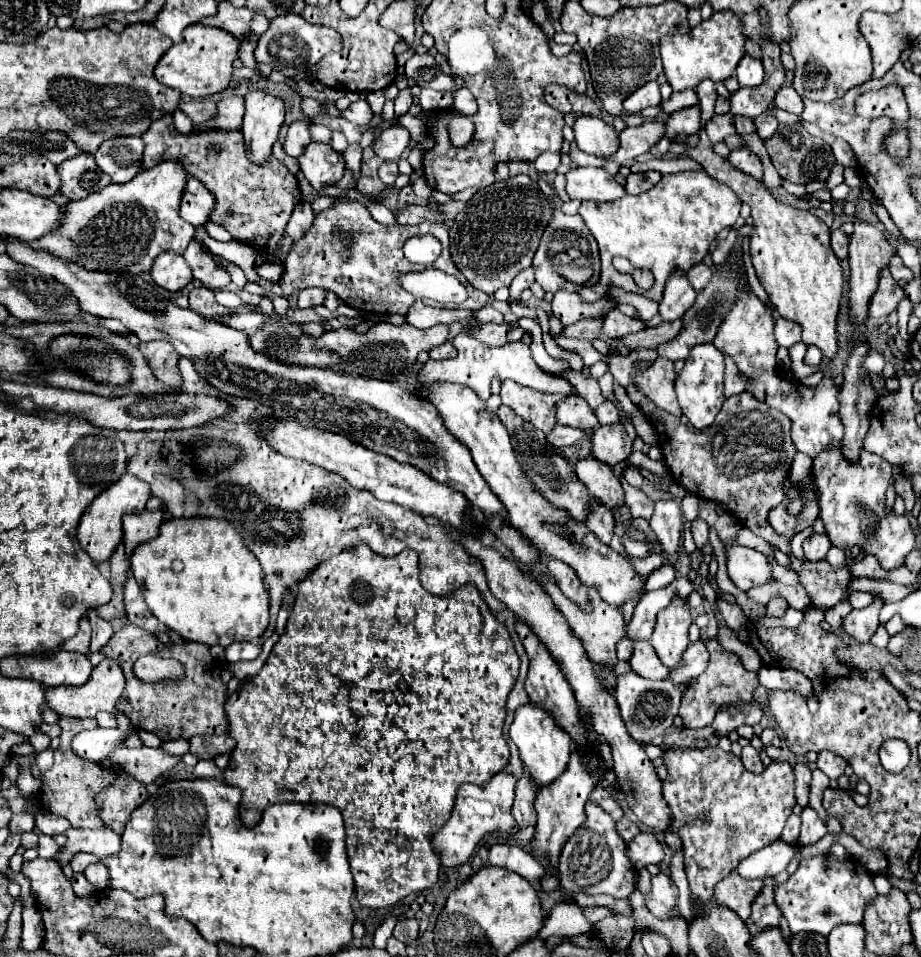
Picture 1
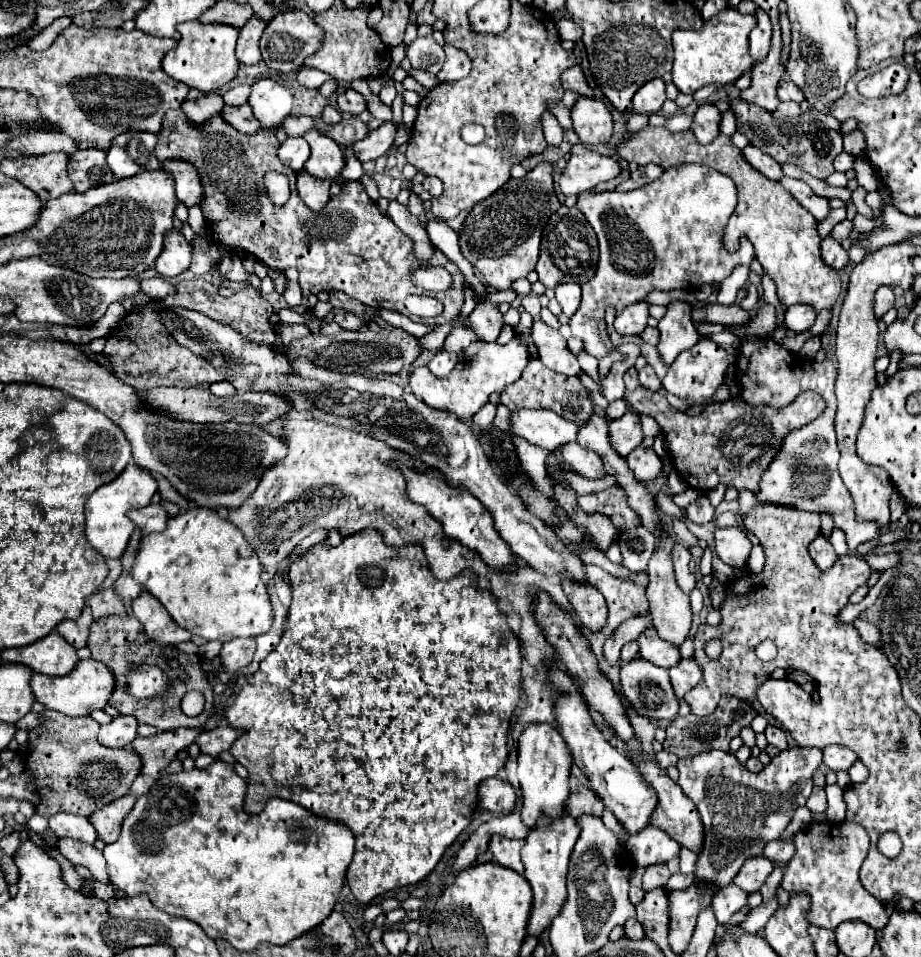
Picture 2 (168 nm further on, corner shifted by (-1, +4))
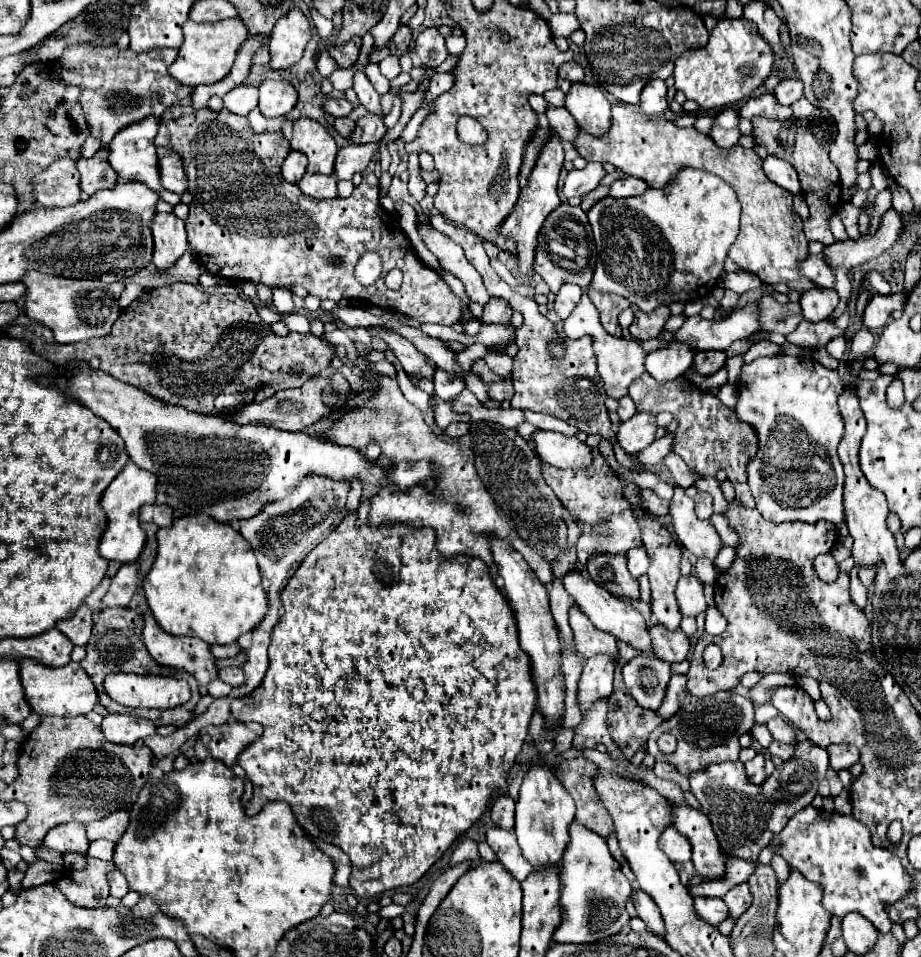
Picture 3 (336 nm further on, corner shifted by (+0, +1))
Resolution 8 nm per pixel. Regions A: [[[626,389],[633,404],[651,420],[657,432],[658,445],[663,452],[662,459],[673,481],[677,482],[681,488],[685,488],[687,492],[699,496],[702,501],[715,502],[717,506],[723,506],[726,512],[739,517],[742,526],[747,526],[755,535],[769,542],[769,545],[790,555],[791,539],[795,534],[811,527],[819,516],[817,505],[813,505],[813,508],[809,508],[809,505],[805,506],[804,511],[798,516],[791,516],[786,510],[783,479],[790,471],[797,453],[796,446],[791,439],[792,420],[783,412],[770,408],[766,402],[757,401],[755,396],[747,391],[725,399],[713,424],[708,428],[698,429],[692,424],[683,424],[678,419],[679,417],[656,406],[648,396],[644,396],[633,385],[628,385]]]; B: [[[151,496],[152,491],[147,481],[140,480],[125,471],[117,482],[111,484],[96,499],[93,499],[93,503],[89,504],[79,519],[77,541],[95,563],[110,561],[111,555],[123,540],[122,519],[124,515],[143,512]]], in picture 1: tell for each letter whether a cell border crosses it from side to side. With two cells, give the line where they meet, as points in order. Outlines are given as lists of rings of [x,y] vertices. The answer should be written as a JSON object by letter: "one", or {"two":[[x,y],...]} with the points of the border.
{"A":{"two":[[784,502],[778,503],[767,513],[767,523],[776,533],[784,536],[789,541]]},"B":"one"}

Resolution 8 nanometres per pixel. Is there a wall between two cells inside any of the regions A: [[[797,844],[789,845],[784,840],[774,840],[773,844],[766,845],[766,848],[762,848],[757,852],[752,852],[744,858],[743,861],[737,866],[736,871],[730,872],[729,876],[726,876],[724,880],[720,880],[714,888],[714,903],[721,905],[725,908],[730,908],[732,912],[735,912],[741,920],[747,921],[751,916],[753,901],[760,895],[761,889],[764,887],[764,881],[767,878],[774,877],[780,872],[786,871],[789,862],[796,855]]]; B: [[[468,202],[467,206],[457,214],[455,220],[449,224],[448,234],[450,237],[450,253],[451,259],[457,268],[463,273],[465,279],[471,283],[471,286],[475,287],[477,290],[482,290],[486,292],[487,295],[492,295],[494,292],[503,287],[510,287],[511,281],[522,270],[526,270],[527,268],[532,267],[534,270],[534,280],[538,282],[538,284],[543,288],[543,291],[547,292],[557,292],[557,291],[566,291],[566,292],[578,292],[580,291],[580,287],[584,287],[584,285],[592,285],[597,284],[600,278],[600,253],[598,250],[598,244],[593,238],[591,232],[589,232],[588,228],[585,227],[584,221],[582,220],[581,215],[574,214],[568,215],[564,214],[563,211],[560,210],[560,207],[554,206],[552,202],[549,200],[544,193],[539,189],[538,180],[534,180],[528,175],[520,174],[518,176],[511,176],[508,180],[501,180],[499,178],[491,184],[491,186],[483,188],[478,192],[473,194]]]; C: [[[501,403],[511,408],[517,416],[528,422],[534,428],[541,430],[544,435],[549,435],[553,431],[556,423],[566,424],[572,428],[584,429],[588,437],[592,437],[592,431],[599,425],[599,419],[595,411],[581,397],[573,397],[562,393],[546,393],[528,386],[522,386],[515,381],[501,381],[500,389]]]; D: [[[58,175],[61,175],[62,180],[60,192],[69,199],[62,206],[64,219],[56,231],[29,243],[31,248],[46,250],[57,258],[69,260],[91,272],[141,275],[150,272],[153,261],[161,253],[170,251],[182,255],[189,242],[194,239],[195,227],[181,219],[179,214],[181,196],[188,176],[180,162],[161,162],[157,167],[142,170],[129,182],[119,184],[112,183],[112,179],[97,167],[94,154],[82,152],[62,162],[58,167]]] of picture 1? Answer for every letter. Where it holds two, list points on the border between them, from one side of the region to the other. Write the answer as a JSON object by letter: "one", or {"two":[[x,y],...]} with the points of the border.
{"A":{"two":[[736,870],[742,877],[747,879],[760,878],[763,881]]},"B":{"two":[[555,208],[534,251],[531,261],[532,266]]},"C":{"two":[[568,396],[555,407],[555,419],[557,422]]},"D":{"two":[[111,183],[109,182],[98,191],[94,191],[84,198],[69,201]]}}

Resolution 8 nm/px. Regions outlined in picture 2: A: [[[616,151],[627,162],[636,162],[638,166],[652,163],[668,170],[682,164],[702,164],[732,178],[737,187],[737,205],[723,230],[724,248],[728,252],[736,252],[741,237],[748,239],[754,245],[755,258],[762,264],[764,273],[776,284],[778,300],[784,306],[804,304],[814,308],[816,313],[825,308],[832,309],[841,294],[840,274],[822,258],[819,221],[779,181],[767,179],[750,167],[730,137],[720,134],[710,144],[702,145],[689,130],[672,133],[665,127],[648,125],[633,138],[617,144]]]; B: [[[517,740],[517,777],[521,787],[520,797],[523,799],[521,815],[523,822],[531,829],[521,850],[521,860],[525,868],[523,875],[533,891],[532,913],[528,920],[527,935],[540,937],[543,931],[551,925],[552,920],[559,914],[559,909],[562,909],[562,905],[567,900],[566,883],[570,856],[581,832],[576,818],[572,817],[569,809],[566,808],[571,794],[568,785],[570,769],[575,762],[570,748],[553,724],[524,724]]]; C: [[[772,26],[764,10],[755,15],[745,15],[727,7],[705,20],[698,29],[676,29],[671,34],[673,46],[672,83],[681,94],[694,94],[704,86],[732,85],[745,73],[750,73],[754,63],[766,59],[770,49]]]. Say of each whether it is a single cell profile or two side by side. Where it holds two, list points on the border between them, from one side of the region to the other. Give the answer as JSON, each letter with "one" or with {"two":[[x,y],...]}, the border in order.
{"A":"one","B":{"two":[[565,807],[561,814],[553,818],[543,814],[531,829]]},"C":{"two":[[755,15],[755,26],[748,34],[748,52],[754,62]]}}

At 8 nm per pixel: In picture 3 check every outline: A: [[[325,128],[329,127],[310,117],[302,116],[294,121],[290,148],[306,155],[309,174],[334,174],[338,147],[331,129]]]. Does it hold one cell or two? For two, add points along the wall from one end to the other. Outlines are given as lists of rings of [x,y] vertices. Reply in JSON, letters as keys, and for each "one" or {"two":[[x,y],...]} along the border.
{"A":"one"}

